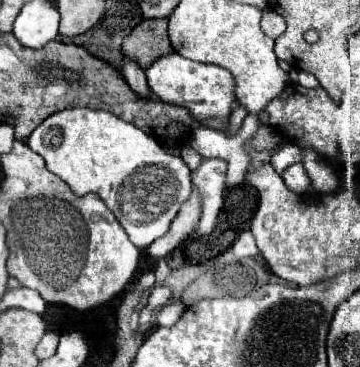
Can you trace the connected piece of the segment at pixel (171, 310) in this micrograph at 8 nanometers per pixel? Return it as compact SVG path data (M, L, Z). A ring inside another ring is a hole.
M171 302L167 306L163 306L159 310L159 314L155 316L155 324L157 326L167 326L167 324L175 324L179 320L179 316L183 314L185 306L181 302Z

